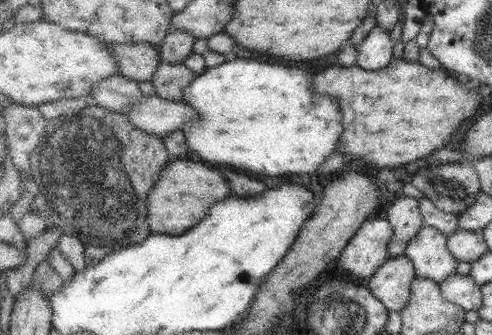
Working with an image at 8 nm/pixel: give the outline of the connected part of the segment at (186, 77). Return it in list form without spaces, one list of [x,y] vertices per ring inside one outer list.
[[[163,62],[152,82],[155,94],[170,101],[182,101],[187,85],[198,79],[201,74],[203,73],[192,72],[180,64]]]

